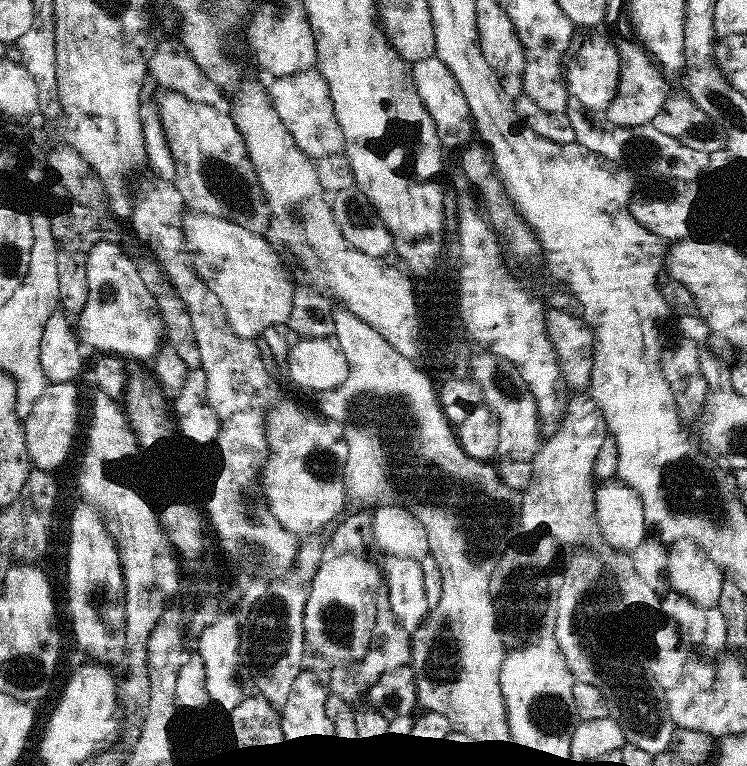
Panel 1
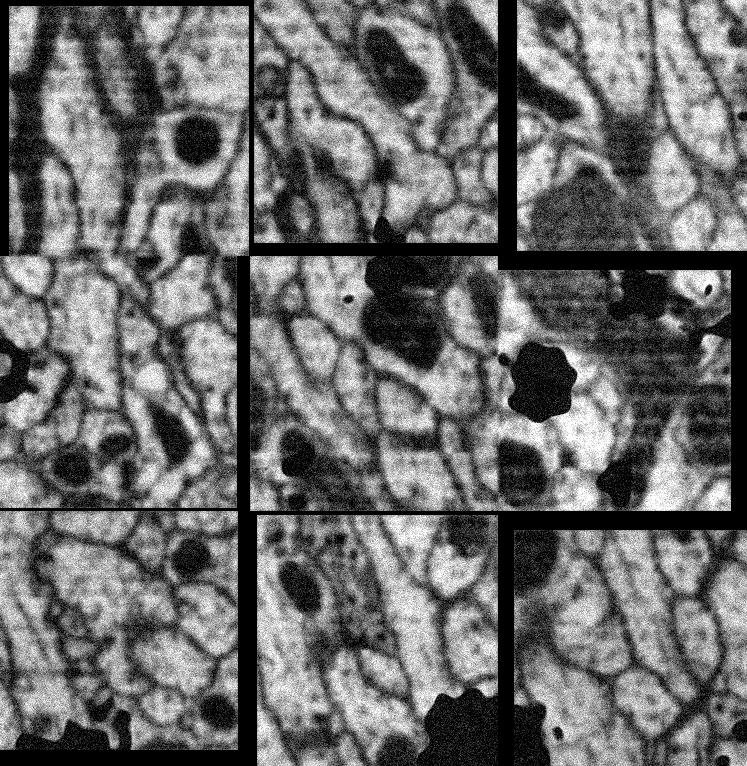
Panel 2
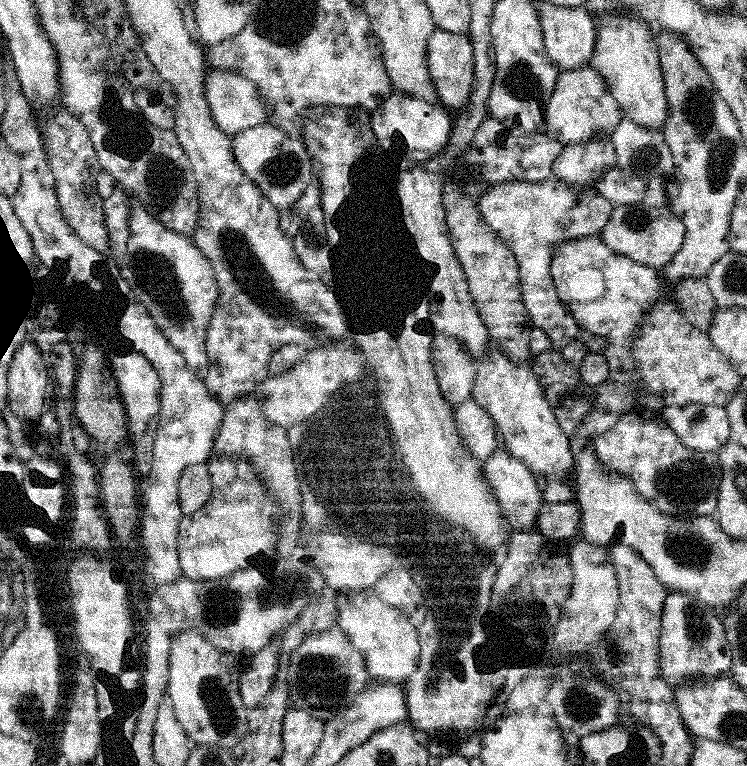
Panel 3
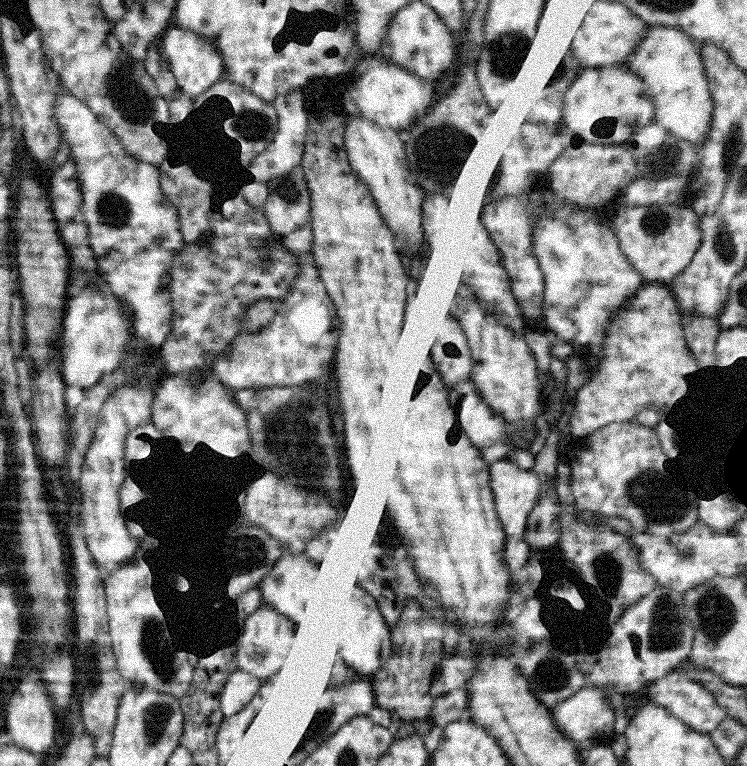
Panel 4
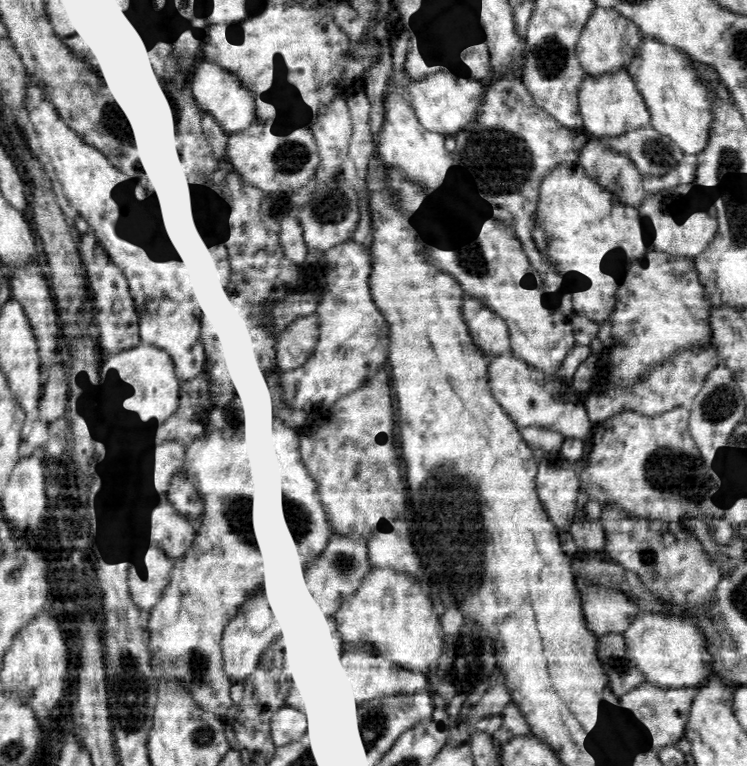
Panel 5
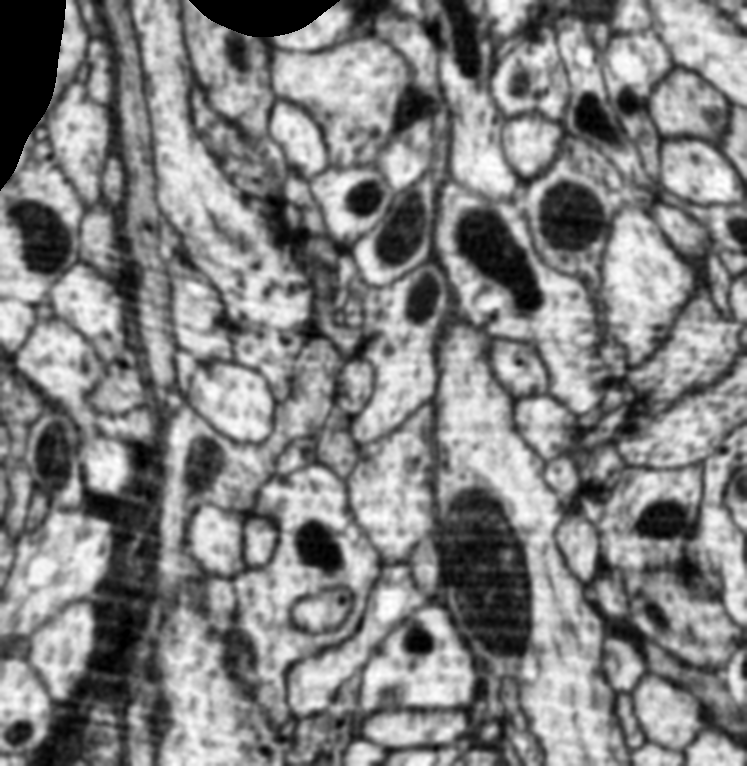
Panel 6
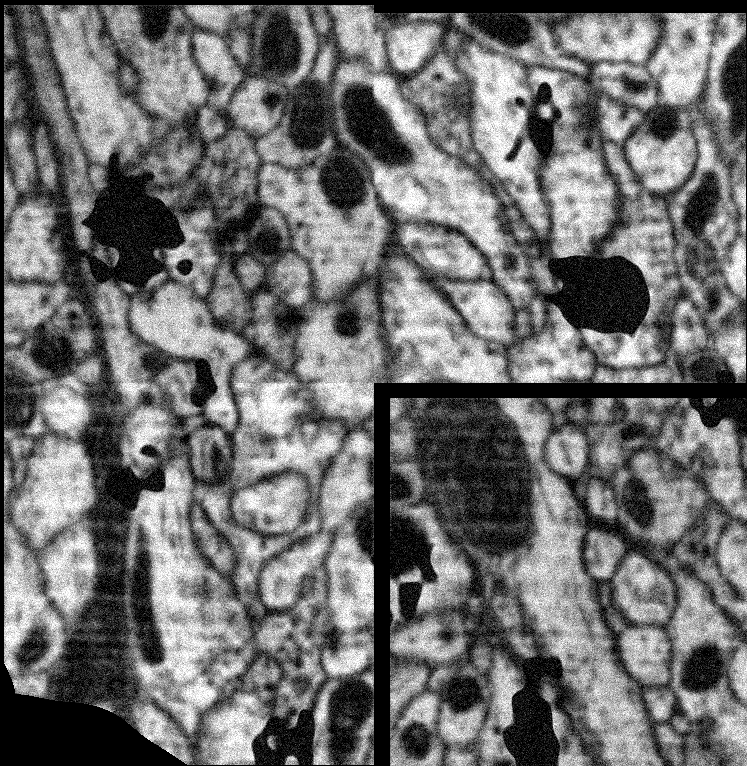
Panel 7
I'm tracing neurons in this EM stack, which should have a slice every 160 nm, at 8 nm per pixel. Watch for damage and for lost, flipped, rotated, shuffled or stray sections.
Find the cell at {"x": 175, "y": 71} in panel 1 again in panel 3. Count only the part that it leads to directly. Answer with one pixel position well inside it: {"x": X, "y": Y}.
{"x": 158, "y": 113}

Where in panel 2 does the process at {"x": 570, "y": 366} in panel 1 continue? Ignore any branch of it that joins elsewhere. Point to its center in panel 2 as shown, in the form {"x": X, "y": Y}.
{"x": 721, "y": 40}

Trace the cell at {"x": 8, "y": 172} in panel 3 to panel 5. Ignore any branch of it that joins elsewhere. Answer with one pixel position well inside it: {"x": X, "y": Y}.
{"x": 14, "y": 191}

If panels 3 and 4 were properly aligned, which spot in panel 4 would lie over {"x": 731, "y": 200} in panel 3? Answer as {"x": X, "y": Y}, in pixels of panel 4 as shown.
{"x": 746, "y": 211}

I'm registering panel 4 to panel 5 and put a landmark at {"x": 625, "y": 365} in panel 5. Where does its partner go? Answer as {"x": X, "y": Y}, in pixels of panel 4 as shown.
{"x": 594, "y": 385}

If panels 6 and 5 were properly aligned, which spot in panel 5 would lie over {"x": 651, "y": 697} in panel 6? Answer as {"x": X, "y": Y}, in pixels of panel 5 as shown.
{"x": 641, "y": 630}

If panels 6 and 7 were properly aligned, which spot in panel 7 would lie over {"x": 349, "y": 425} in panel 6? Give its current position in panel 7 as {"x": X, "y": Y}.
{"x": 283, "y": 319}

